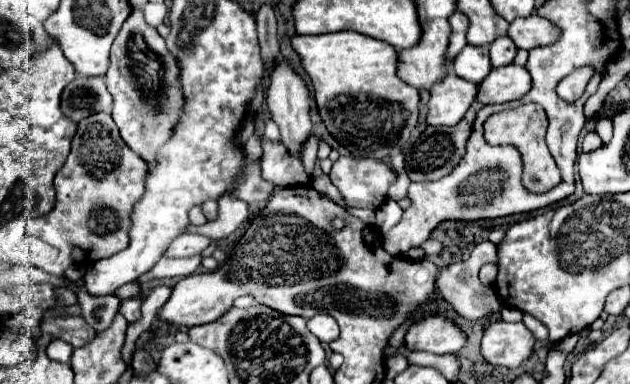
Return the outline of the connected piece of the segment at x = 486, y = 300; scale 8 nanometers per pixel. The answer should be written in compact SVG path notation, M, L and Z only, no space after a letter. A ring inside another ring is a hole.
M481 242L481 244L473 250L473 254L469 256L469 260L465 260L465 262L453 262L453 264L441 268L439 274L437 274L437 290L439 290L439 294L441 294L461 316L465 316L465 318L469 318L469 320L483 318L483 316L487 316L487 314L491 314L491 312L499 312L499 310L503 308L497 292L495 292L491 286L483 286L483 284L479 282L479 278L477 278L479 268L481 268L483 264L487 264L487 262L493 262L493 264L499 262L497 248L495 248L491 242Z

